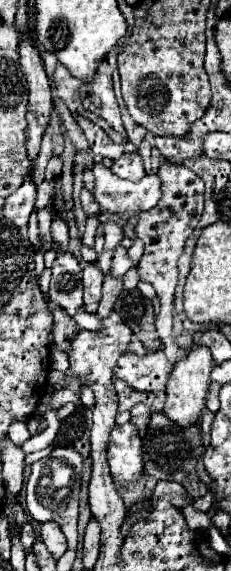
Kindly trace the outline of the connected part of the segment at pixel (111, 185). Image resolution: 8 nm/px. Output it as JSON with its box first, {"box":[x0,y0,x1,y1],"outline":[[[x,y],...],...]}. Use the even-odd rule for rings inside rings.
{"box":[93,164,161,218],"outline":[[[95,164],[93,174],[93,198],[101,212],[111,212],[119,218],[131,218],[137,216],[139,210],[153,208],[161,198],[161,182],[155,174],[145,176],[139,182],[129,182],[115,176],[103,164]]]}

